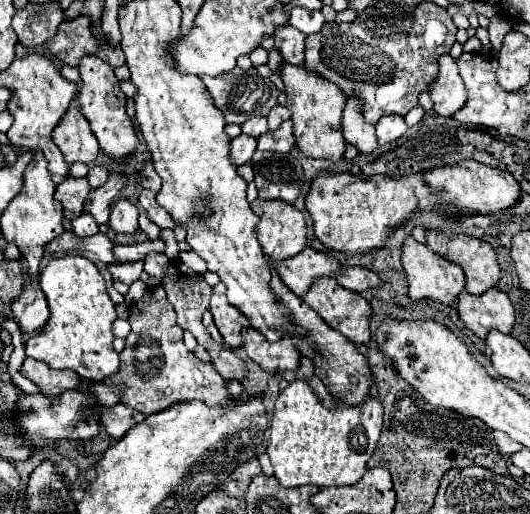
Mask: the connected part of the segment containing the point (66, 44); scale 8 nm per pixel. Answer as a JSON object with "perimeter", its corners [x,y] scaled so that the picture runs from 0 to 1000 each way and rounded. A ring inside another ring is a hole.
{"perimeter":[[[145,33],[119,41],[108,56],[108,68],[85,84],[85,99],[104,107],[115,123],[149,126],[149,115],[164,103],[179,103],[198,115],[209,130],[236,123],[236,111],[225,95],[209,95],[202,84],[183,84],[172,64],[172,45],[164,33]]]}

